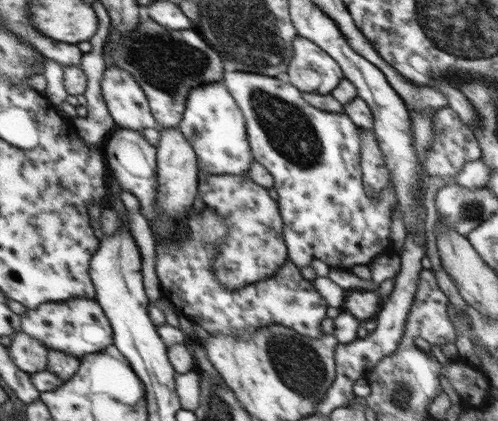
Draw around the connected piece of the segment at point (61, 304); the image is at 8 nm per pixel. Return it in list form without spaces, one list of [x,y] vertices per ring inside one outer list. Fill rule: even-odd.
[[[86,297],[42,303],[38,308],[28,309],[21,314],[21,332],[38,338],[52,350],[66,352],[78,358],[104,351],[113,344],[113,330],[109,319],[95,299]]]

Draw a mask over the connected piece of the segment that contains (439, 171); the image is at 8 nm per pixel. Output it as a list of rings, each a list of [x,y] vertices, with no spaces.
[[[445,107],[436,111],[434,120],[432,120],[432,129],[434,142],[430,144],[430,152],[426,152],[425,169],[429,176],[440,176],[440,178],[448,178],[448,176],[456,176],[458,172],[464,168],[464,165],[471,161],[476,161],[481,158],[482,150],[473,130],[468,128],[458,114]]]

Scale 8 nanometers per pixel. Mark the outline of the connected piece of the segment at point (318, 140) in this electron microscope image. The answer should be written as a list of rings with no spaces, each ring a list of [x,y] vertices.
[[[224,71],[223,82],[243,113],[253,160],[265,166],[275,180],[290,260],[299,269],[318,258],[329,267],[350,270],[354,265],[369,265],[381,254],[395,254],[390,215],[397,196],[390,187],[377,199],[366,195],[360,163],[362,142],[350,118],[310,106],[298,88],[276,77]]]

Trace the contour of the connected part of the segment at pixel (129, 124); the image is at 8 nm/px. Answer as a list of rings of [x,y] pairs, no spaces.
[[[108,66],[102,75],[100,92],[116,127],[133,131],[166,129],[154,120],[149,100],[129,72]]]

